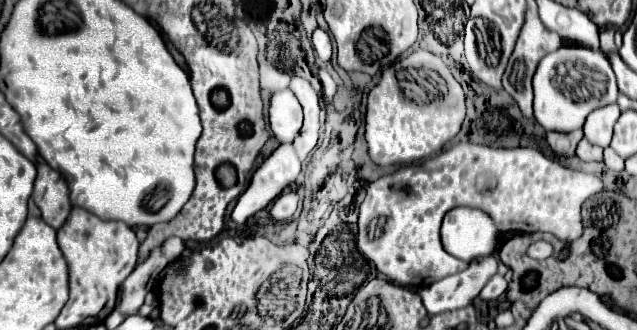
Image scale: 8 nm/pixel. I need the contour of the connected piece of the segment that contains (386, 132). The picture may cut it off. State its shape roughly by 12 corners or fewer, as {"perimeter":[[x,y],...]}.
{"perimeter":[[394,66],[366,102],[378,166],[434,156],[464,122],[464,92],[448,68],[428,102],[400,90]]}

